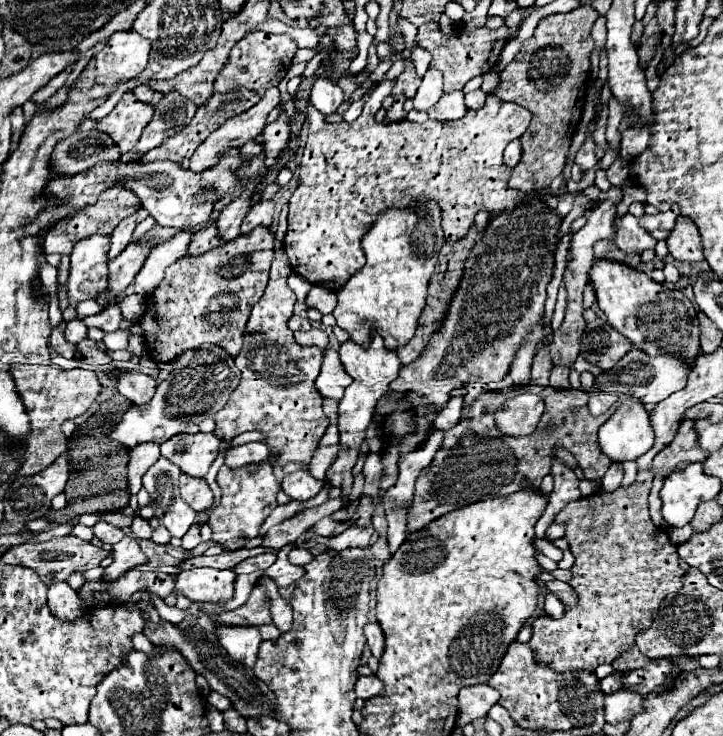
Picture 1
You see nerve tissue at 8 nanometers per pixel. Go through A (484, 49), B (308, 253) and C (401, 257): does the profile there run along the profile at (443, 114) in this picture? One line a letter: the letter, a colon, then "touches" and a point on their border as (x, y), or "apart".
A: touches (453, 90)
B: touches (453, 120)
C: apart

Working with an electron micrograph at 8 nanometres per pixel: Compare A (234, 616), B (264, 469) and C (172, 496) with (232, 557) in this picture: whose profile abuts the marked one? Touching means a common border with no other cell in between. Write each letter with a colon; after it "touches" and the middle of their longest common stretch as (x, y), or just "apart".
A: apart
B: touches (235, 550)
C: apart

